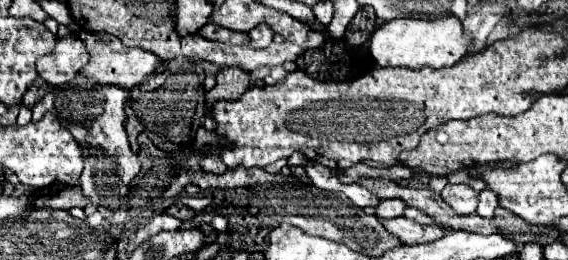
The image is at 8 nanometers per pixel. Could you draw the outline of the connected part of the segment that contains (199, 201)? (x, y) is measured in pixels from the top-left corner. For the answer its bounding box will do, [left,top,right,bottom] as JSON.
[179,196,211,212]

